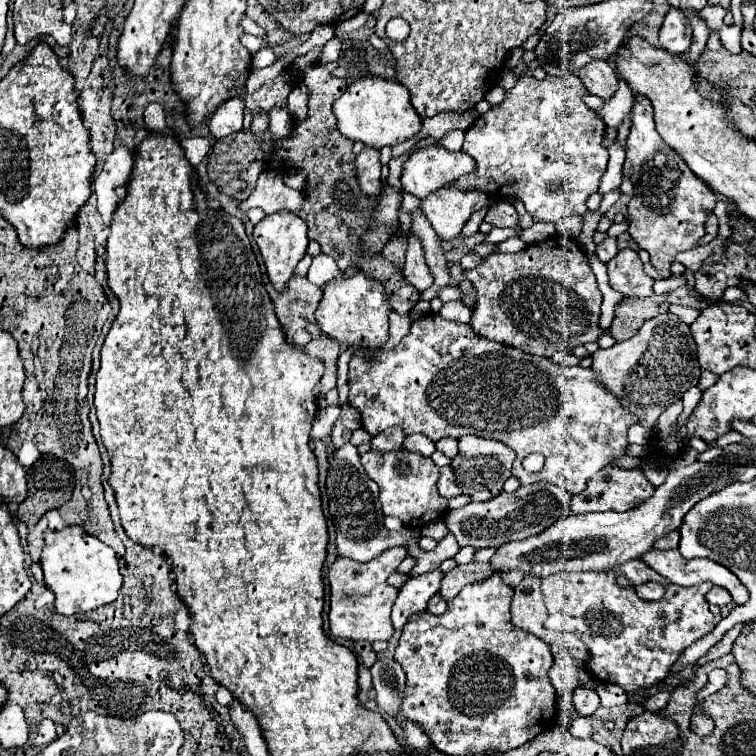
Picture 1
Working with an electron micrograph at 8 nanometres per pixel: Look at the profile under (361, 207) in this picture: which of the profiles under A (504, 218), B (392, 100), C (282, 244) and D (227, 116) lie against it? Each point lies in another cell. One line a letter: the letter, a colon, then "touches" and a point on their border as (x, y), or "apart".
A: apart
B: touches (335, 116)
C: touches (305, 224)
D: touches (229, 134)

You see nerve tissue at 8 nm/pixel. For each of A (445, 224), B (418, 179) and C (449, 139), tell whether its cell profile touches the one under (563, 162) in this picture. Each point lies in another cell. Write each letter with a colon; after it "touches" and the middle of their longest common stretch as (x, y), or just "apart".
A: touches (476, 188)
B: touches (473, 170)
C: touches (463, 140)

